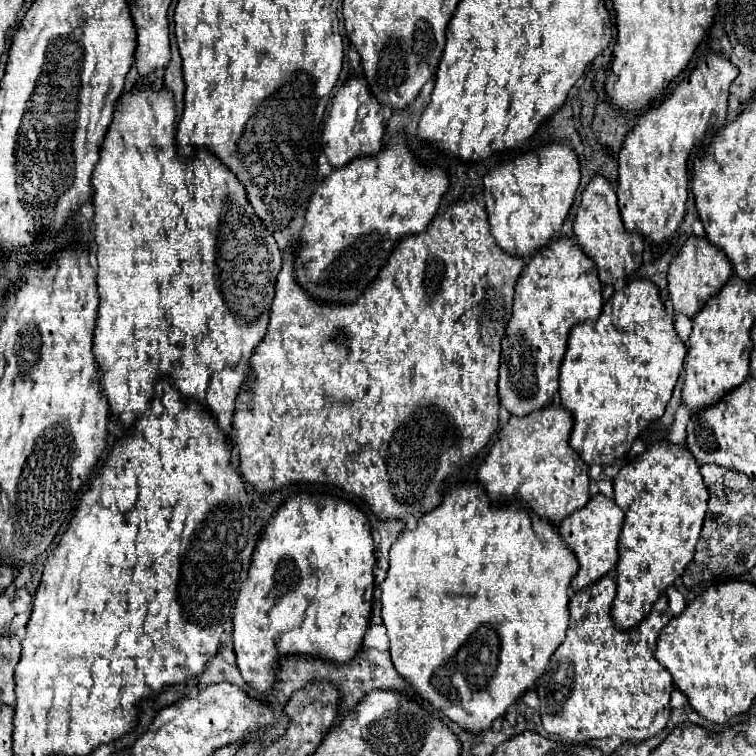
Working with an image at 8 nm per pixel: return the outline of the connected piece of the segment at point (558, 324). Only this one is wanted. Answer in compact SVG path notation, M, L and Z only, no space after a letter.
M554 240L528 260L516 282L514 312L502 340L498 396L512 416L522 418L552 404L570 330L582 322L596 320L602 304L596 266L572 240Z

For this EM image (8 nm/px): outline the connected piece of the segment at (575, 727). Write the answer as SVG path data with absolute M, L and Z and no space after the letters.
M604 576L570 598L566 638L552 654L544 676L536 684L540 718L548 734L576 742L618 736L624 742L640 744L656 736L670 718L672 676L654 658L660 630L672 618L668 598L660 596L638 628L616 632L610 618L610 604L615 596L614 578Z

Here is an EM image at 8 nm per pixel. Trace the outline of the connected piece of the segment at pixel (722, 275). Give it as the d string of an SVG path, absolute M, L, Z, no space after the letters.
M688 238L680 254L674 258L668 270L668 292L674 306L674 314L684 314L688 318L694 318L696 312L700 312L706 302L722 290L722 286L730 280L732 266L722 250L712 246L706 238Z

